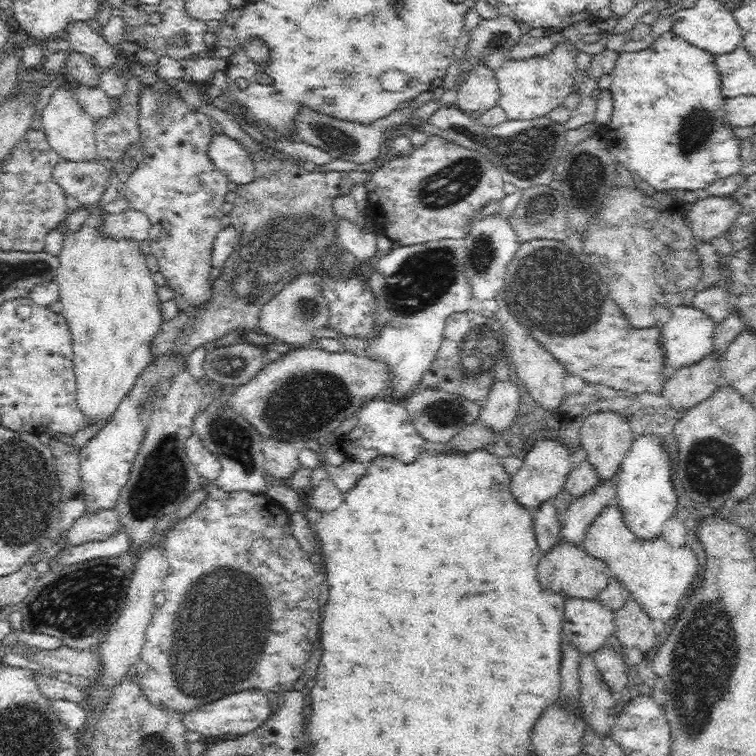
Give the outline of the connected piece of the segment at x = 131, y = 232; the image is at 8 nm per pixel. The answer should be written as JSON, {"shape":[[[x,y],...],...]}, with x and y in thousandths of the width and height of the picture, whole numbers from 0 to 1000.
{"shape":[[[169,275],[161,284],[149,284],[144,290],[138,286],[138,304],[148,313],[172,313],[183,320],[192,320],[201,299],[198,287],[183,276]]]}

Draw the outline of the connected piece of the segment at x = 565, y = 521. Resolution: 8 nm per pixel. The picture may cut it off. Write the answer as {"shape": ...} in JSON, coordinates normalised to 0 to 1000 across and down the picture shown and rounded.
{"shape":[[[792,631],[784,644],[762,656],[739,680],[743,712],[766,720],[783,689],[812,656],[817,656],[817,639],[810,631]]]}

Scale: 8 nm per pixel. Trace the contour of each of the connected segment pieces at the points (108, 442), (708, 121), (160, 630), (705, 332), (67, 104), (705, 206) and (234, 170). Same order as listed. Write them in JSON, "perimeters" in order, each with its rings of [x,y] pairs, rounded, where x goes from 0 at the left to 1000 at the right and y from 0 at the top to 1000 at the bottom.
{"perimeters":[[[[238,437],[238,446],[216,468],[204,472],[181,495],[169,521],[156,533],[153,542],[146,549],[146,557],[139,560],[128,574],[114,582],[114,587],[102,595],[106,628],[106,648],[108,656],[108,680],[127,680],[135,675],[152,673],[161,647],[169,640],[175,616],[188,593],[188,585],[194,569],[194,560],[201,540],[208,530],[218,524],[228,505],[247,489],[249,470],[238,462],[243,456],[247,442]]],[[[886,38],[868,45],[860,53],[860,58],[854,63],[849,63],[849,66],[821,70],[810,89],[807,95],[810,110],[803,116],[807,120],[807,127],[810,127],[810,157],[804,165],[807,175],[802,177],[808,201],[816,214],[825,217],[832,226],[836,225],[839,228],[836,231],[847,230],[853,242],[872,254],[894,250],[915,253],[922,249],[934,250],[947,238],[974,231],[983,222],[984,213],[979,209],[979,204],[981,204],[981,183],[974,177],[972,167],[963,160],[959,152],[959,139],[963,128],[955,119],[955,104],[946,79],[944,70],[907,54],[902,46],[894,44],[892,38]]],[[[269,634],[265,638],[265,647],[271,651],[271,655],[257,677],[249,685],[233,689],[233,693],[220,704],[214,725],[216,733],[224,743],[221,765],[216,772],[220,791],[217,799],[204,807],[202,815],[193,828],[185,872],[196,878],[196,885],[181,897],[190,917],[198,922],[198,927],[204,927],[209,933],[222,933],[222,935],[235,938],[237,942],[313,915],[337,913],[361,922],[369,914],[386,911],[410,862],[418,857],[415,849],[421,847],[421,836],[423,836],[421,825],[426,820],[426,815],[421,812],[423,810],[421,807],[421,775],[429,767],[429,754],[423,749],[418,749],[402,728],[397,728],[394,717],[385,705],[381,690],[382,680],[370,669],[370,665],[356,657],[353,652],[333,653],[325,648],[296,651],[283,635]]],[[[897,403],[876,431],[878,462],[888,489],[926,476],[944,462],[947,425],[934,411],[915,403]]],[[[78,114],[69,126],[63,138],[53,146],[54,171],[61,177],[61,184],[82,210],[107,213],[130,209],[126,200],[126,169],[127,164],[114,152],[106,140],[101,127],[101,116]]],[[[972,255],[934,259],[918,269],[906,288],[918,303],[921,313],[940,317],[956,307],[963,307],[981,280],[981,271]]],[[[286,179],[275,196],[284,222],[298,230],[304,241],[328,243],[339,235],[335,202],[302,180]]]]}

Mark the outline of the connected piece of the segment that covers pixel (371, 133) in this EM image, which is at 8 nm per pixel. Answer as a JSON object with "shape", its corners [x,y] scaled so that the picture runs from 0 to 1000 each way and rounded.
{"shape":[[[563,120],[556,124],[550,131],[550,138],[546,143],[534,146],[524,146],[508,156],[503,156],[495,161],[476,163],[466,159],[455,159],[425,148],[421,143],[413,140],[399,140],[393,151],[386,152],[381,161],[381,176],[386,177],[394,187],[422,194],[438,204],[439,209],[451,209],[454,212],[467,213],[474,217],[489,214],[497,210],[503,204],[507,204],[511,197],[512,184],[507,177],[508,172],[517,171],[529,161],[541,159],[544,149],[558,138],[569,135],[574,131],[574,120]]]}

